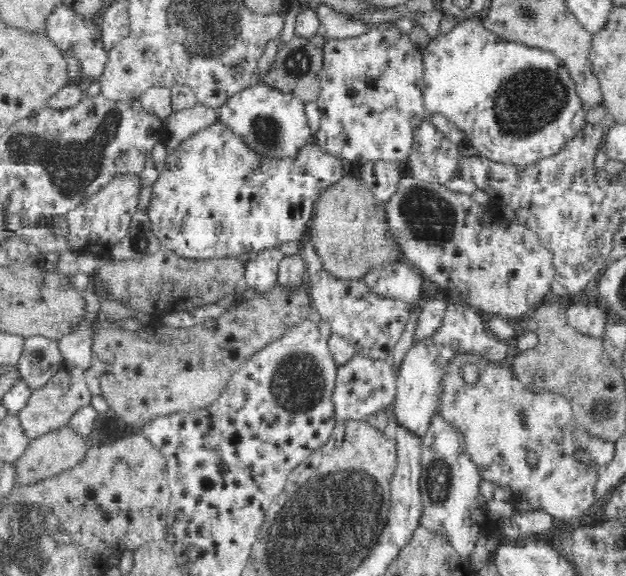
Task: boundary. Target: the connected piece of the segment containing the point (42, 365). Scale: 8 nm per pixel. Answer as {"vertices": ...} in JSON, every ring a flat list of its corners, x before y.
{"vertices":[[41,335,25,336,16,372,19,380,32,391,43,386,61,368,63,362,56,339]]}

